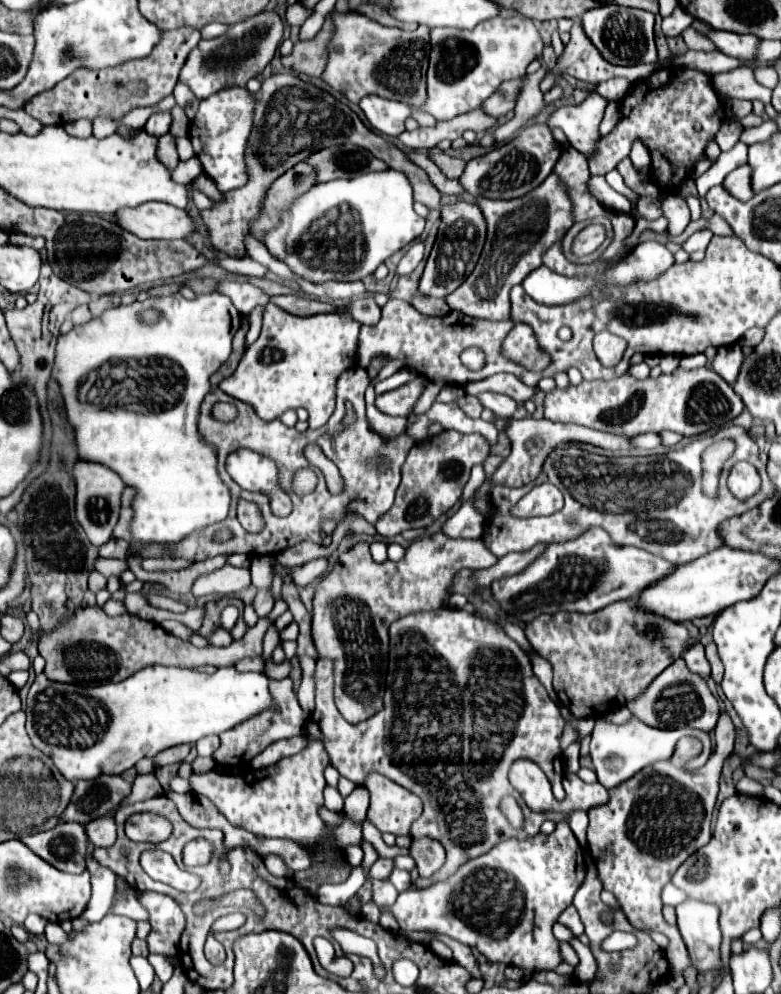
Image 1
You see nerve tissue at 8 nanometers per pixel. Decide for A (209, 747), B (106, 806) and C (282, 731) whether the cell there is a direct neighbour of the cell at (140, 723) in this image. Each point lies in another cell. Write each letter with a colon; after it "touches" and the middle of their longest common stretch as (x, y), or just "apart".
A: touches (206, 736)
B: touches (99, 776)
C: touches (258, 714)

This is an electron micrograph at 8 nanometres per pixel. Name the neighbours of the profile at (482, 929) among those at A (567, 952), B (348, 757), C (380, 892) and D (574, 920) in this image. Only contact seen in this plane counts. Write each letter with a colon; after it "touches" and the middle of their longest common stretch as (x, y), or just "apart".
A: touches (559, 951)
B: touches (474, 858)
C: touches (392, 904)
D: touches (562, 912)

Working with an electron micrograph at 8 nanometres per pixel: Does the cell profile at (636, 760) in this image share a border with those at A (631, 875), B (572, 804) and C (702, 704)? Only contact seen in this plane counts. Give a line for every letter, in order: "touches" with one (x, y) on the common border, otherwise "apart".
A: touches (640, 771)
B: touches (602, 785)
C: touches (672, 728)

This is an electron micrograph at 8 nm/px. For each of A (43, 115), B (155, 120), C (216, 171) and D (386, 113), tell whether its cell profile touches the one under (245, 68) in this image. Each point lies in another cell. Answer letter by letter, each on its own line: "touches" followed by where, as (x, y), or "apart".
A: touches (186, 58)
B: apart
C: touches (221, 90)
D: apart

